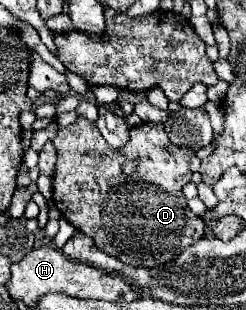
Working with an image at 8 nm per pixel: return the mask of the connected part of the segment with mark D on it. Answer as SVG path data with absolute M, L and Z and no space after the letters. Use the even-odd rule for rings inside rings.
M79 116L71 126L61 128L57 132L53 144L57 148L57 164L53 176L53 204L79 232L91 236L99 250L131 266L155 268L165 262L171 262L173 258L179 256L179 252L183 252L193 242L203 238L205 228L203 220L193 212L187 212L187 200L185 196L181 196L181 188L187 182L191 182L189 162L195 156L195 152L191 148L179 148L171 144L163 130L163 124L143 122L131 128L131 140L123 148L111 148L103 140L103 136L99 136L95 122ZM129 158L141 158L141 168L133 176L135 180L125 180L121 172L121 164Z

